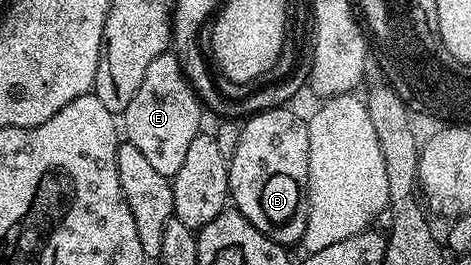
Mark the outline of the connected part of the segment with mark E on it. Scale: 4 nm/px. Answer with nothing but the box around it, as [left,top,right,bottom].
[122,50,201,178]

